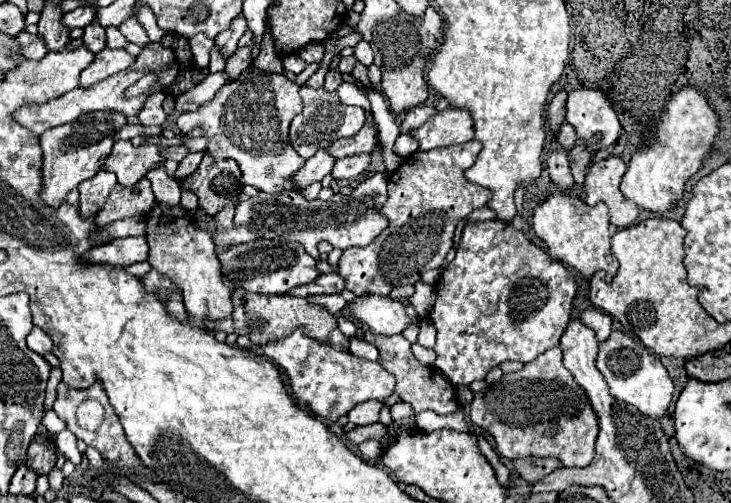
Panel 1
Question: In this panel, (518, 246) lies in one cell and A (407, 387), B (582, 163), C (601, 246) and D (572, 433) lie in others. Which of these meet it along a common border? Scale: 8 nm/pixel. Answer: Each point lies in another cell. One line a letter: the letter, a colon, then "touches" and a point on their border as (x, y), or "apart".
A: touches (444, 375)
B: apart
C: touches (557, 260)
D: touches (541, 354)

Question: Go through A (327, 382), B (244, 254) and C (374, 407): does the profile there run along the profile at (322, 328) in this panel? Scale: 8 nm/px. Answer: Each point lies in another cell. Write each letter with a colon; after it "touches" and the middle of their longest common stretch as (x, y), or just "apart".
A: touches (292, 333)
B: touches (259, 292)
C: apart

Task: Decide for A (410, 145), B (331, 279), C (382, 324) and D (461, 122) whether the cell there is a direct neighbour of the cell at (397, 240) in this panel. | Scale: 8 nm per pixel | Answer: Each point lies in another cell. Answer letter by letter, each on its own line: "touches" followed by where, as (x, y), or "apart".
A: touches (412, 153)
B: touches (343, 278)
C: touches (373, 295)
D: touches (445, 146)

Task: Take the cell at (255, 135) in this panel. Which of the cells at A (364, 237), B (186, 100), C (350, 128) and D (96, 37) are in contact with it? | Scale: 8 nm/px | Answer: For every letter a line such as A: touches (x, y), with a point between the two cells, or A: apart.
A: touches (280, 193)
B: touches (208, 101)
C: touches (290, 125)
D: apart

